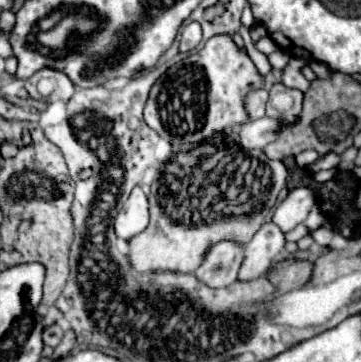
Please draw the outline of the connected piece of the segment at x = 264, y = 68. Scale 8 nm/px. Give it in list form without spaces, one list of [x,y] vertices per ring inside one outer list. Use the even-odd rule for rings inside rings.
[[[241,26],[241,28],[239,28],[239,32],[241,32],[243,40],[245,40],[245,48],[247,48],[247,52],[249,52],[251,60],[255,62],[257,70],[259,70],[261,74],[269,74],[269,72],[271,72],[271,64],[269,64],[269,58],[267,58],[265,54],[261,54],[259,50],[255,50],[255,48],[253,48],[253,44],[251,44],[253,40],[251,40],[251,36],[249,36],[249,30],[247,30],[245,26]]]

